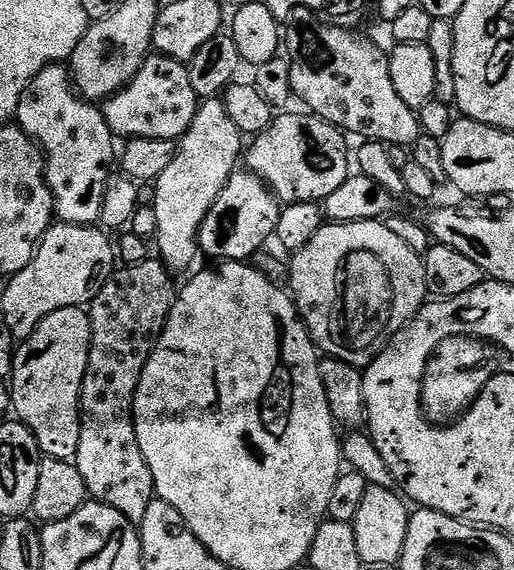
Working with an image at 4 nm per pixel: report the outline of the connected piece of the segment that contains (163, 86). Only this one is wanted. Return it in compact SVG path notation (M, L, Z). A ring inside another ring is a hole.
M149 55L142 68L128 85L112 95L103 107L107 126L115 137L166 139L183 137L194 120L200 99L190 84L187 65L164 55Z

